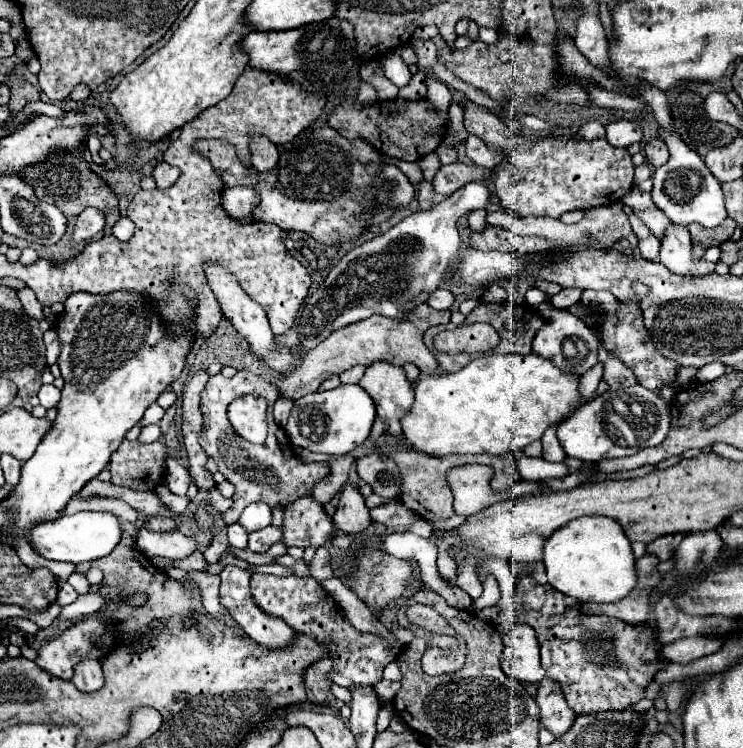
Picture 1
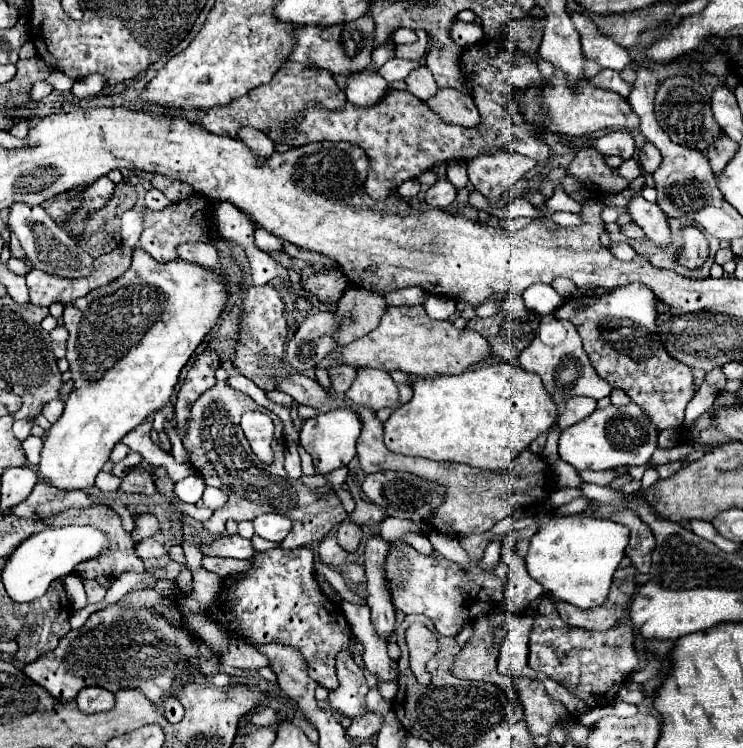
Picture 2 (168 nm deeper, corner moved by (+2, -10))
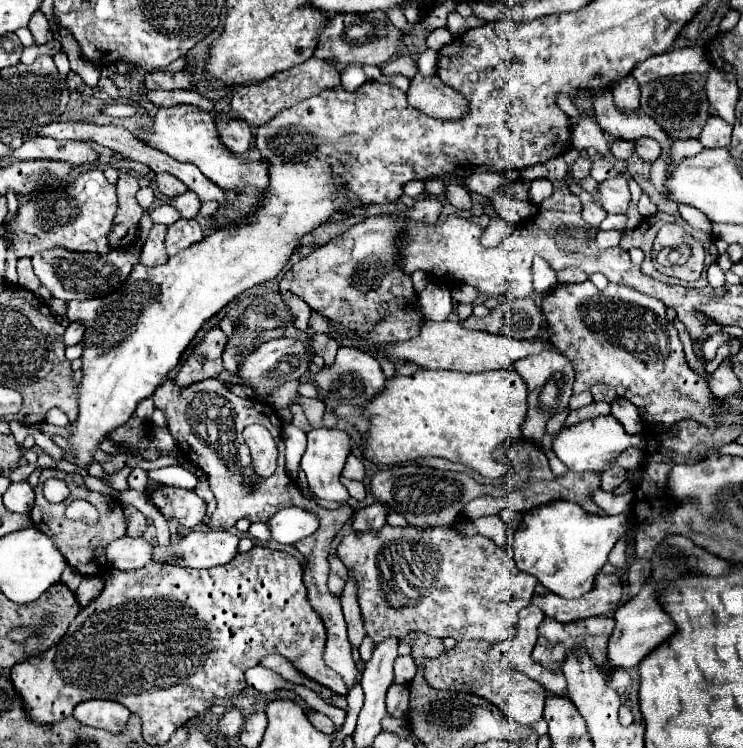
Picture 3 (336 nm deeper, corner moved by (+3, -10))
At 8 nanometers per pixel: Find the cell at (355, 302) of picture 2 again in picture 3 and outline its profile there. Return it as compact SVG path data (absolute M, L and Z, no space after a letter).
M314 334L312 336L312 348L316 354L320 354L324 358L324 364L332 364L340 344L334 342L332 338L328 338L326 334Z

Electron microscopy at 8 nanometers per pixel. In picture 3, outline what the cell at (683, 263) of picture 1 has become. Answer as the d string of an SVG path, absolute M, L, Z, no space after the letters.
M614 176L596 186L594 202L612 214L626 214L630 202L630 190L626 176Z

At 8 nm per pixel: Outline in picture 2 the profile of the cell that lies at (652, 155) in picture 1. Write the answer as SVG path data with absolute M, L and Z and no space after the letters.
M645 144L641 150L639 150L639 164L641 168L647 172L647 174L653 174L659 164L661 164L661 152L653 146L653 144Z

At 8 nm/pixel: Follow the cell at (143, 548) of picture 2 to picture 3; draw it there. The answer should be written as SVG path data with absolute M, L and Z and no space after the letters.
M122 536L106 546L106 558L112 568L136 570L150 562L150 548L152 544L144 538Z

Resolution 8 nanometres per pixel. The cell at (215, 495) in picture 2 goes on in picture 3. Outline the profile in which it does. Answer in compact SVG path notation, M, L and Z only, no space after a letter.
M158 484L148 488L148 500L166 520L177 520L186 528L200 524L206 512L206 502L194 490Z

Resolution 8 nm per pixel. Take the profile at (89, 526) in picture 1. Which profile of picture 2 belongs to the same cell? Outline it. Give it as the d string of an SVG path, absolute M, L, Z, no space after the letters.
M61 526L33 534L15 548L3 568L3 584L7 588L7 594L15 602L37 600L47 592L53 580L71 574L83 562L99 558L107 552L107 548L107 536L93 526Z

